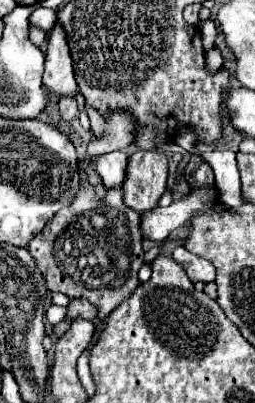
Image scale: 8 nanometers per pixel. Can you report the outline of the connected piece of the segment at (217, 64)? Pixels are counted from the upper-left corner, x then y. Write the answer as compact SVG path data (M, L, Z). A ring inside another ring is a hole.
M211 49L207 55L205 55L205 69L207 69L207 73L217 73L219 69L221 69L221 65L223 65L223 57L221 57L221 53L217 51L217 49Z

